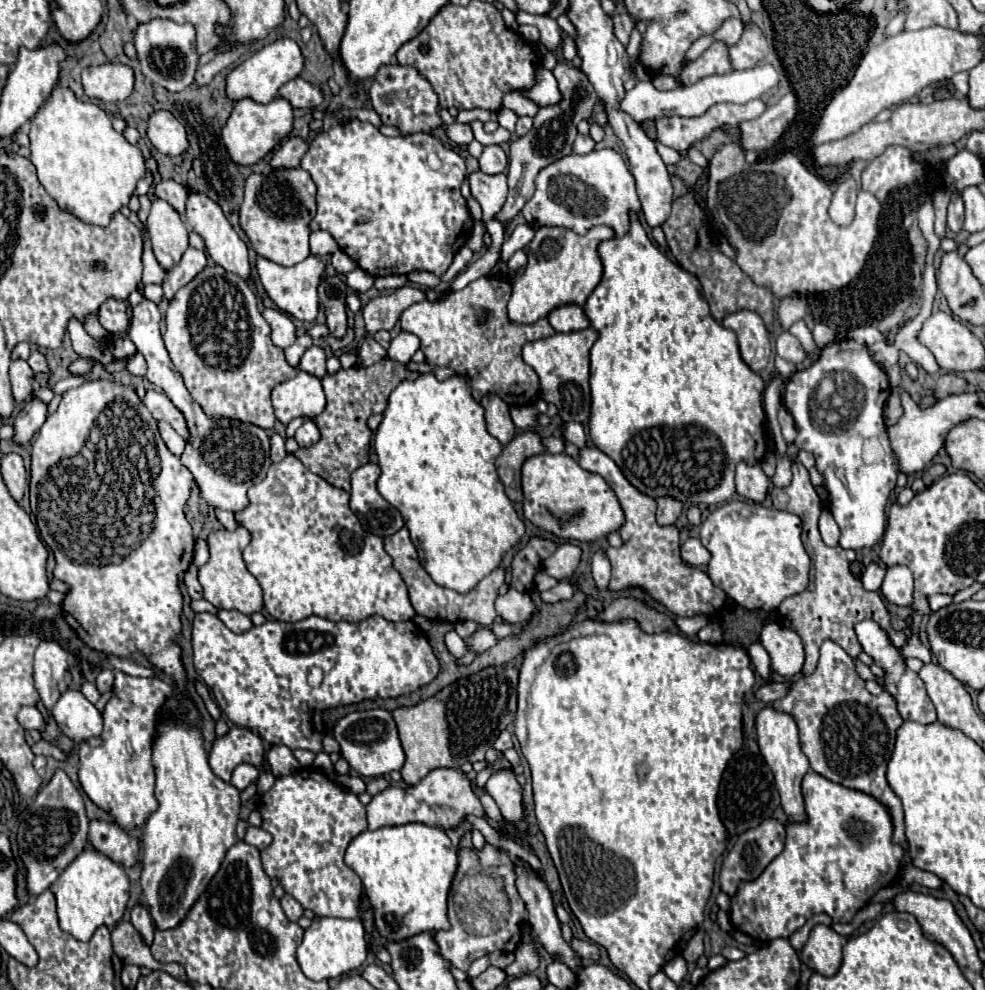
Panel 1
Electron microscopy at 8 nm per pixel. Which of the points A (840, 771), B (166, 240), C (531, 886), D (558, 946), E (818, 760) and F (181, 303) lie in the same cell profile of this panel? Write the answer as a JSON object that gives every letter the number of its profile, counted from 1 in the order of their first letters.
{"A":1,"B":2,"C":3,"D":3,"E":1,"F":4}

